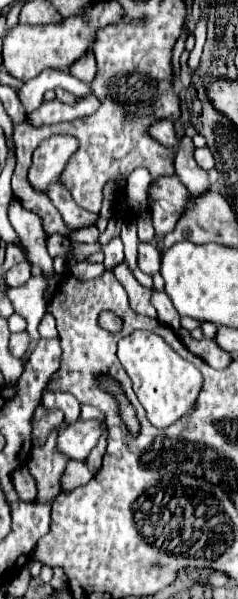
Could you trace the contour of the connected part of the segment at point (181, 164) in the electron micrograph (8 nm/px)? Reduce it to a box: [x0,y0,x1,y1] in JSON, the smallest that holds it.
[174,137,210,195]

